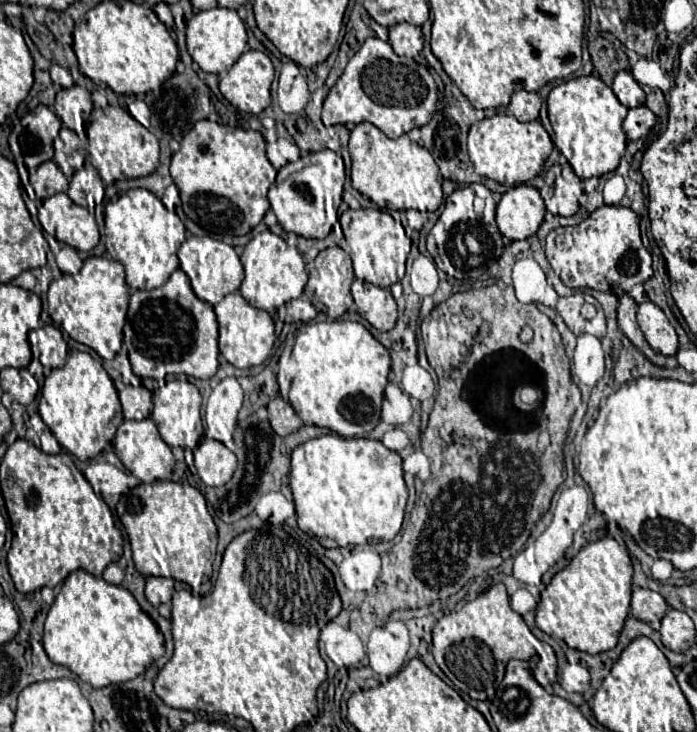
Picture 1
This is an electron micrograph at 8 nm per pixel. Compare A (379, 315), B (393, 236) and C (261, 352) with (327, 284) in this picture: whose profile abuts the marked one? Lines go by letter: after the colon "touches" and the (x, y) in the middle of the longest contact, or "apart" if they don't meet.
A: touches (351, 292)
B: touches (351, 263)
C: apart

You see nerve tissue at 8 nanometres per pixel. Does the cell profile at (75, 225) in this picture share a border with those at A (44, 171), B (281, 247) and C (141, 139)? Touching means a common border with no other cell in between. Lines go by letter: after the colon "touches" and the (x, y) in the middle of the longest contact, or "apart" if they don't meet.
A: touches (56, 193)
B: apart
C: apart

